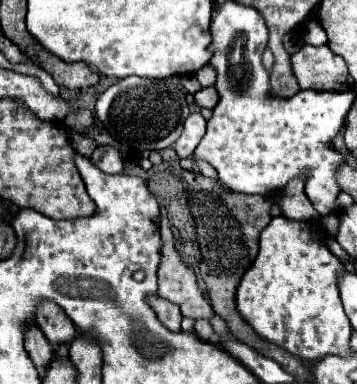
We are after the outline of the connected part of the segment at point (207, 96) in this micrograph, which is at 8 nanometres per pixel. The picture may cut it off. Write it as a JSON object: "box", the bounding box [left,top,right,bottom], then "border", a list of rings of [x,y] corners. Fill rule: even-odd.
{"box":[194,87,218,109],"border":[[[204,87],[200,89],[196,95],[194,95],[196,103],[200,107],[206,107],[206,109],[214,109],[216,107],[216,101],[218,101],[218,93],[216,93],[216,87]]]}

